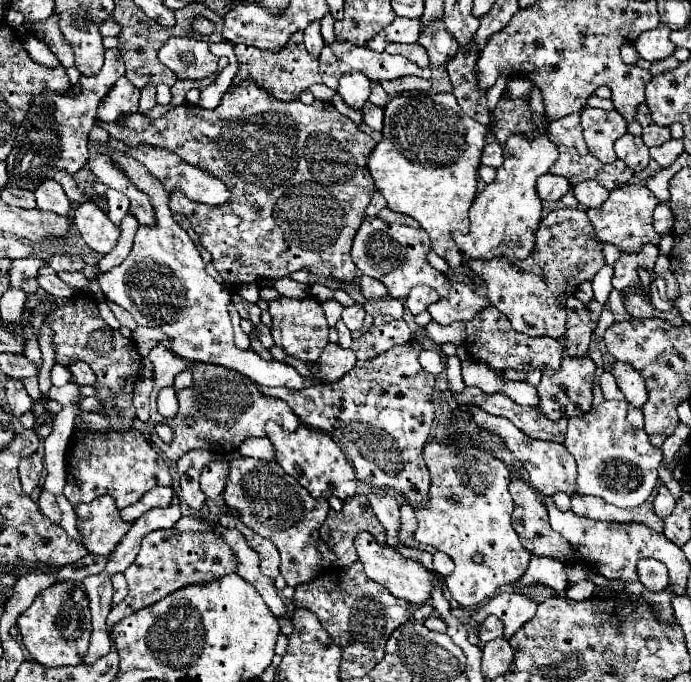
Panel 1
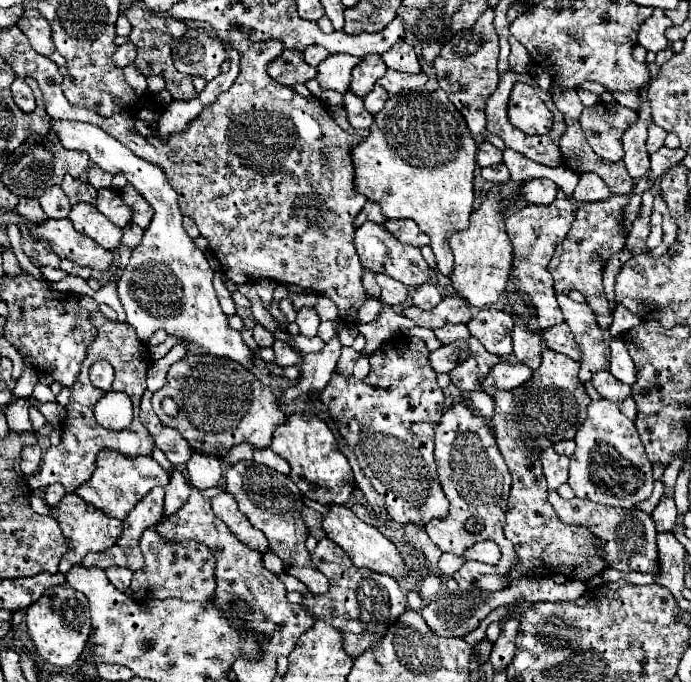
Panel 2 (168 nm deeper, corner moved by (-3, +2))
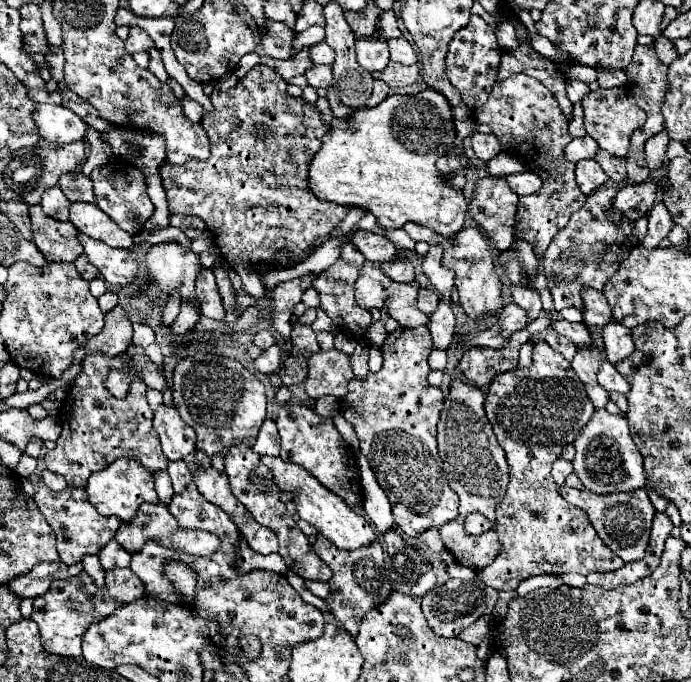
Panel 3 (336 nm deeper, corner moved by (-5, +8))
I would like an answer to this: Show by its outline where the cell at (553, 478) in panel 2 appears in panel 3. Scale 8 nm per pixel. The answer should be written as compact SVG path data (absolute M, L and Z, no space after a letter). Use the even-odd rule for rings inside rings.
M558 458L554 462L554 466L552 466L552 476L558 482L558 486L564 484L564 480L566 480L568 474L572 474L572 462L570 460L564 460L564 458Z

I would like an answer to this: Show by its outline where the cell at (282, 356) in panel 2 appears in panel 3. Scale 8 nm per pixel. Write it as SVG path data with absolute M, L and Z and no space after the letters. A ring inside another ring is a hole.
M274 344L270 348L266 348L256 360L254 360L254 368L262 374L274 374L280 370L282 364L282 350Z

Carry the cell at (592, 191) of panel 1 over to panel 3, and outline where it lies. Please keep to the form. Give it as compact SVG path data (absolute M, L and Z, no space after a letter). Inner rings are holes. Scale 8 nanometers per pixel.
M580 160L580 162L576 162L574 174L576 174L578 188L586 196L592 194L596 188L600 188L608 180L606 172L600 168L600 164L596 160Z

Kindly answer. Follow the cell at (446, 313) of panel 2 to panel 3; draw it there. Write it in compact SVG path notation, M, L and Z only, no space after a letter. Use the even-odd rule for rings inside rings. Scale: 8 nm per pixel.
M364 262L362 268L360 268L360 276L356 280L356 304L364 310L372 310L372 308L386 308L388 316L392 316L400 326L404 328L416 328L416 326L426 326L428 324L428 316L422 314L418 308L416 308L416 296L418 296L418 290L420 290L420 284L414 280L408 282L408 284L400 284L400 282L394 282L390 280L382 270L380 270L380 264L378 262Z

